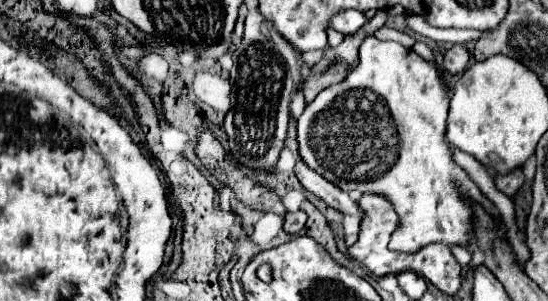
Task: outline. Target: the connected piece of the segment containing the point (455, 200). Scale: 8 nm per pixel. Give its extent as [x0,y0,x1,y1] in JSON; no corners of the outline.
[298,35,498,253]

